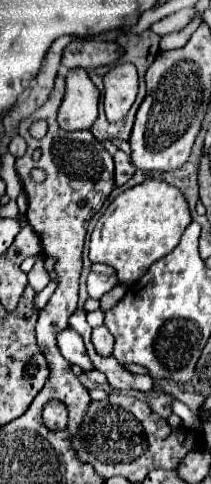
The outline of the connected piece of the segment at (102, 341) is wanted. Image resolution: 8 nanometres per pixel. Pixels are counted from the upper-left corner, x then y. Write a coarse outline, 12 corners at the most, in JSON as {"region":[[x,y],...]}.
{"region":[[95,327],[91,333],[93,347],[99,355],[109,357],[113,335],[107,327]]}

